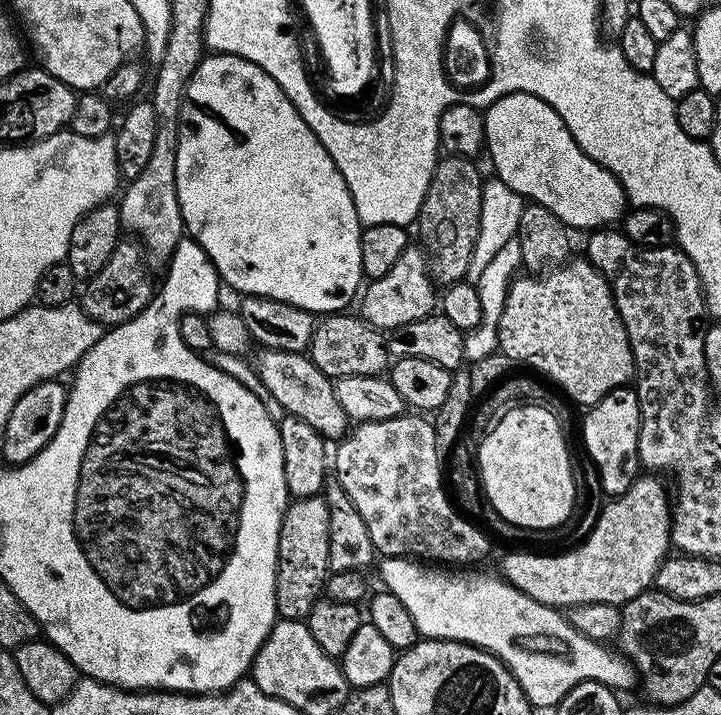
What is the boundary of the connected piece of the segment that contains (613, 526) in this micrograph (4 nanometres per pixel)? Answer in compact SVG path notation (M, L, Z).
M656 474L637 475L633 479L632 484L620 496L609 499L608 505L600 512L600 517L596 520L596 525L592 528L592 533L581 542L577 548L572 548L569 552L556 552L553 556L543 556L540 552L508 552L504 556L504 569L502 575L508 583L514 585L518 590L522 590L522 594L530 594L530 598L534 598L543 604L550 604L557 610L567 609L573 604L593 604L594 602L606 602L607 604L615 604L623 606L642 592L647 592L653 587L656 579L656 571L658 566L664 561L664 557L670 552L670 536L668 540L668 531L672 528L672 516L668 513L668 492L664 489L664 484L659 480Z

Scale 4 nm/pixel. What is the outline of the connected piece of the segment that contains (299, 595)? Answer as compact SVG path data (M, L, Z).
M323 495L293 499L284 512L276 559L276 614L282 620L307 621L314 602L322 598L330 569L330 510Z

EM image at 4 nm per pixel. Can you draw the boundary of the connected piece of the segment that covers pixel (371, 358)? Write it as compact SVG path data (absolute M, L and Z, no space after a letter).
M328 314L317 323L312 340L306 349L315 364L327 376L379 376L389 367L390 357L386 336L359 315Z

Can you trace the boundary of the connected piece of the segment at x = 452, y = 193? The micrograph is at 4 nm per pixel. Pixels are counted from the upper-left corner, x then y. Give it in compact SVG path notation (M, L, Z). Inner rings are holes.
M445 155L437 159L426 198L420 207L418 225L423 247L430 261L432 279L437 285L457 284L465 279L479 234L479 214L485 181L480 178L475 159ZM445 159L445 160L444 160ZM424 239L424 240L423 240Z

